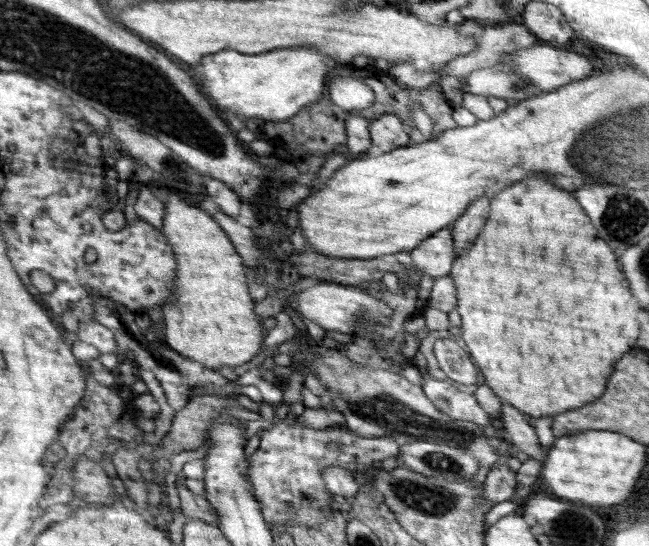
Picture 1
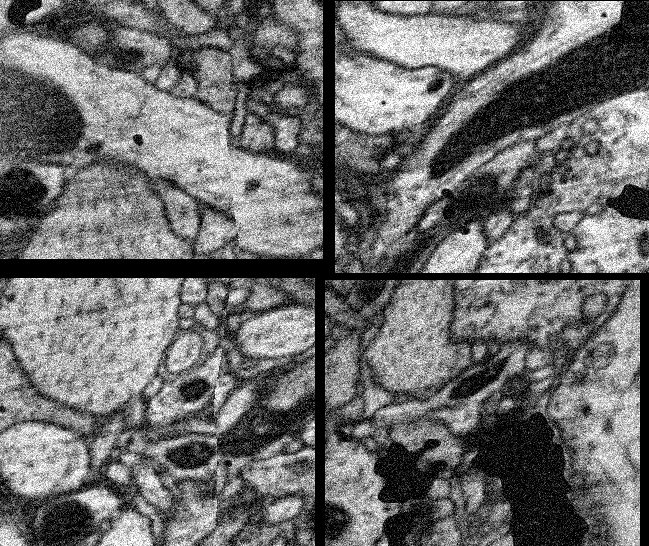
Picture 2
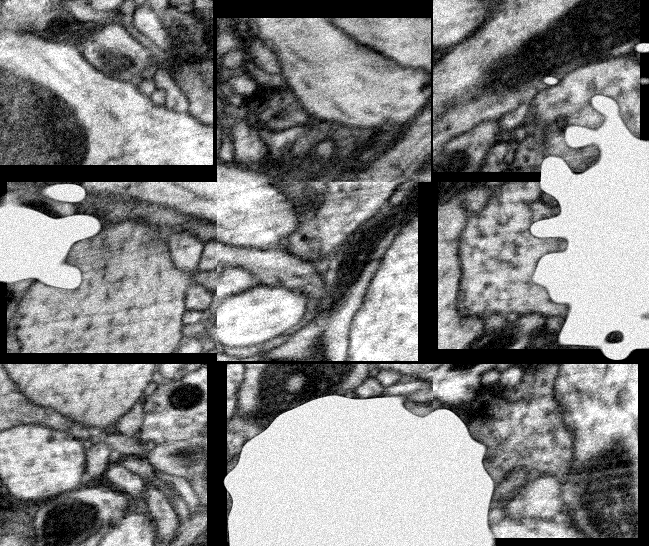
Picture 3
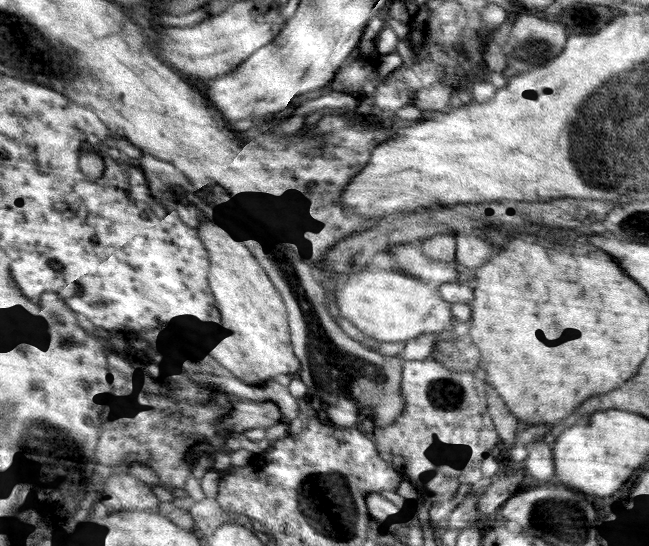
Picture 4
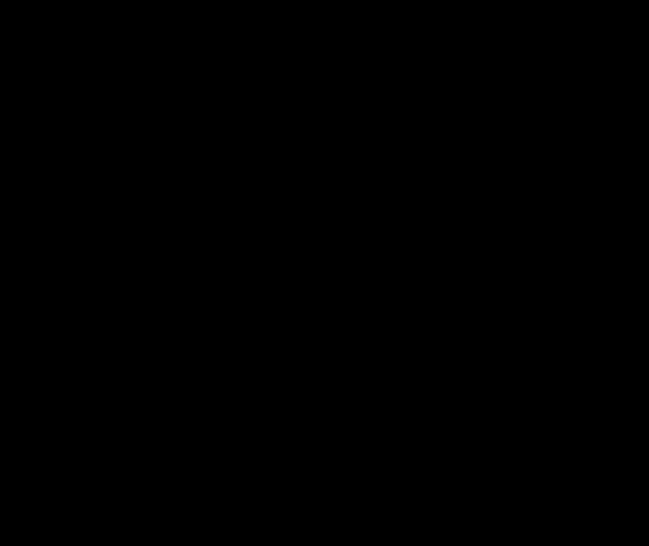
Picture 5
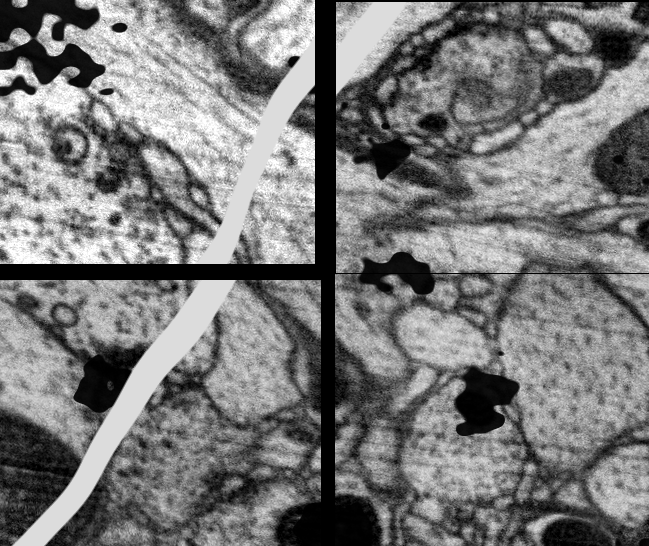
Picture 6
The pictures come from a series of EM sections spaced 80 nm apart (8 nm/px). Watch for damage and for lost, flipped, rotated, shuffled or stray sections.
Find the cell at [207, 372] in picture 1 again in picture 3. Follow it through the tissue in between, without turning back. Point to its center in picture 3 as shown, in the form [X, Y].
[456, 380]

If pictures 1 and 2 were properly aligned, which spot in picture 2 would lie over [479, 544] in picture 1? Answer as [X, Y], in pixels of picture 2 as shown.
[160, 533]

